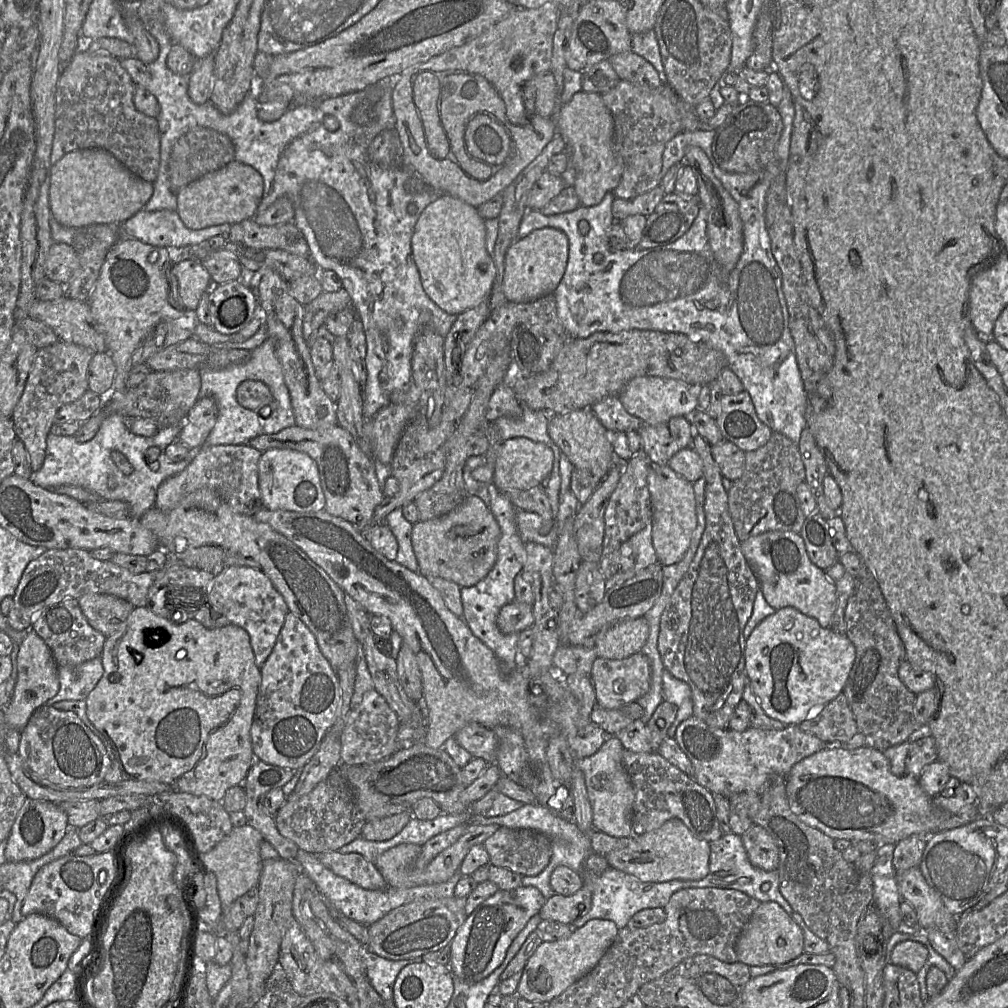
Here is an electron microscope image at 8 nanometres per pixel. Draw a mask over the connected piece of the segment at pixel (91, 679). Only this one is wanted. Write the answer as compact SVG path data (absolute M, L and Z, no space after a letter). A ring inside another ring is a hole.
M101 657L86 661L75 670L74 667L58 667L60 688L45 705L52 706L61 700L85 700L101 679L104 669Z

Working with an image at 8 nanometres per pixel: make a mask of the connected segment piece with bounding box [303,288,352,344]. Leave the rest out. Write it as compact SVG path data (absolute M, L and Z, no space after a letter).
M343 288L337 292L322 292L304 307L303 336L308 344L316 337L318 330L330 314L352 308L351 299Z

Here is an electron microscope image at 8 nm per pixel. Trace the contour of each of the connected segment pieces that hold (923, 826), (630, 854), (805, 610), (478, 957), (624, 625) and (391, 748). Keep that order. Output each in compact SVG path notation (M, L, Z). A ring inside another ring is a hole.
M828 745L802 759L787 775L786 795L792 812L801 821L834 840L848 839L852 843L870 840L875 841L879 846L896 844L912 835L929 837L941 831L966 825L980 817L976 804L966 806L957 814L938 808L933 798L921 788L918 778L907 773L903 776L894 775L884 753L868 746L848 750L839 745Z
M672 818L653 831L634 835L628 846L610 852L605 858L610 867L643 882L695 881L709 874L710 842L697 838L681 820Z
M769 531L769 532L765 532L765 533L756 535L756 536L752 536L752 537L740 542L740 546L741 546L741 550L742 550L743 555L745 556L748 563L751 565L752 569L754 570L754 572L755 572L755 574L759 580L760 589L763 592L763 595L764 595L767 603L771 607L778 610L778 609L790 606L790 607L793 607L793 608L799 610L803 614L805 614L811 618L816 619L823 628L830 628L831 627L832 618L833 618L834 612L835 612L836 607L837 607L837 588L836 588L836 585L835 585L835 583L831 582L827 578L825 571L823 571L822 569L820 569L819 567L817 567L815 564L812 563L812 561L810 560L810 558L807 554L804 540L800 536L799 533L795 533L795 532L791 532L791 531Z
M534 886L498 890L478 905L459 927L450 943L449 968L453 975L467 984L475 984L489 976L505 959L513 940L527 922L539 914L546 899Z
M646 618L620 621L597 639L595 651L600 658L623 659L641 652L649 636Z
M375 689L364 693L358 706L351 708L341 735L341 763L360 765L380 761L394 754L398 748L397 734L400 720L384 697Z

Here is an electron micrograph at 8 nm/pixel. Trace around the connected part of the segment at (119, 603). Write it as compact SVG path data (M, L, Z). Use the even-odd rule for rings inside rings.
M101 593L85 594L78 602L89 624L106 637L119 629L134 608L125 599Z

